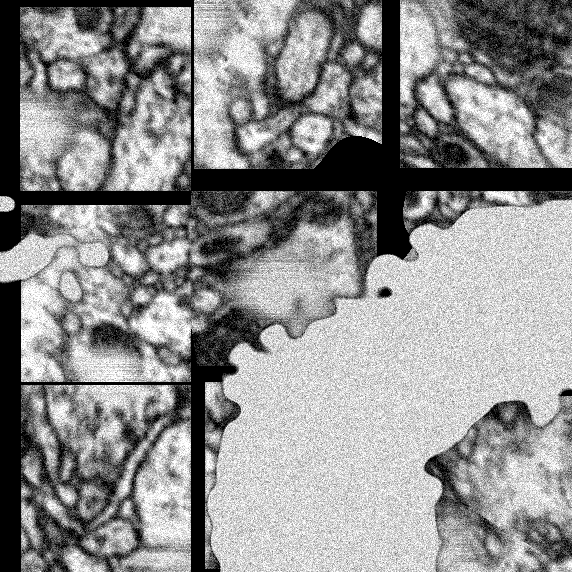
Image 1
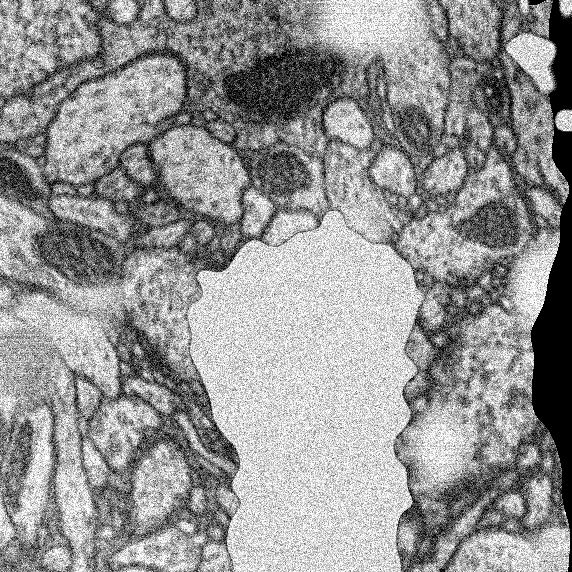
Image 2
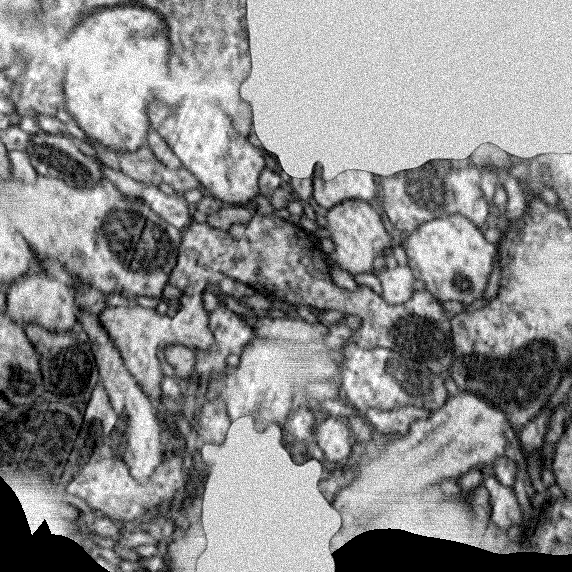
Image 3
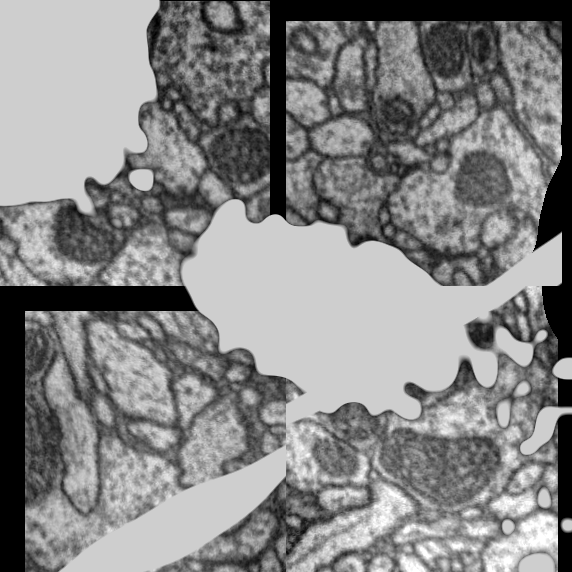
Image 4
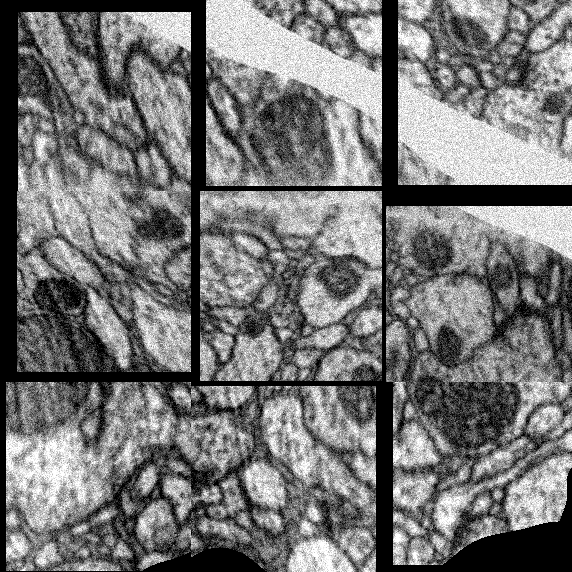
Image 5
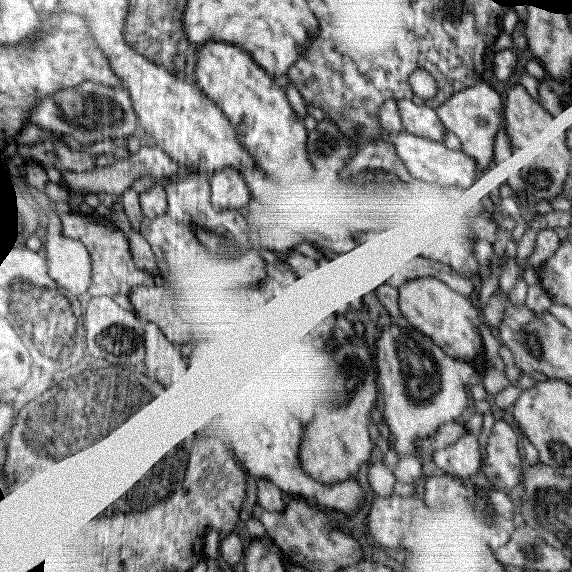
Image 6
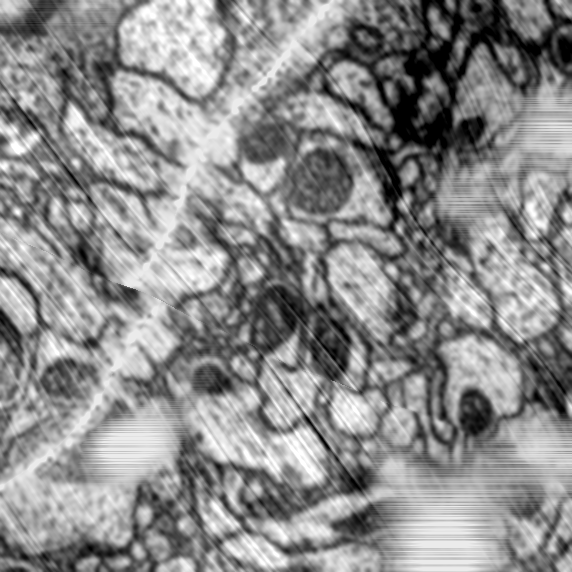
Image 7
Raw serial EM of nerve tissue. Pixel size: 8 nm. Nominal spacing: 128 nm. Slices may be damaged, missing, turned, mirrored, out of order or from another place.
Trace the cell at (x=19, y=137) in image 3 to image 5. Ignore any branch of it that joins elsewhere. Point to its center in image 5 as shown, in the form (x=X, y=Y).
(x=45, y=146)

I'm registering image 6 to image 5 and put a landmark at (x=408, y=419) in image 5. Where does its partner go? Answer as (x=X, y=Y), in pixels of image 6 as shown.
(x=515, y=526)

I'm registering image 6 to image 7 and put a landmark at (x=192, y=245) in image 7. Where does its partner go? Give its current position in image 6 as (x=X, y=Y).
(x=245, y=255)

